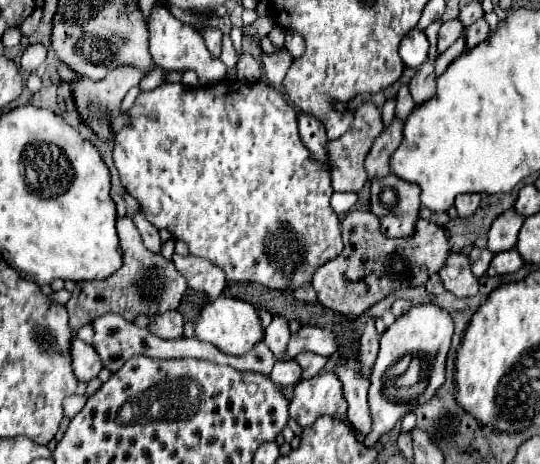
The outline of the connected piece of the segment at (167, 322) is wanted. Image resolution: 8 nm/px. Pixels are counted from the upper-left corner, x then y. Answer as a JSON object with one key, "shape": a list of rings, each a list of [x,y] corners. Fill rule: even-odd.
{"shape":[[[168,311],[168,315],[152,319],[148,329],[162,339],[184,339],[184,319],[178,311]]]}

